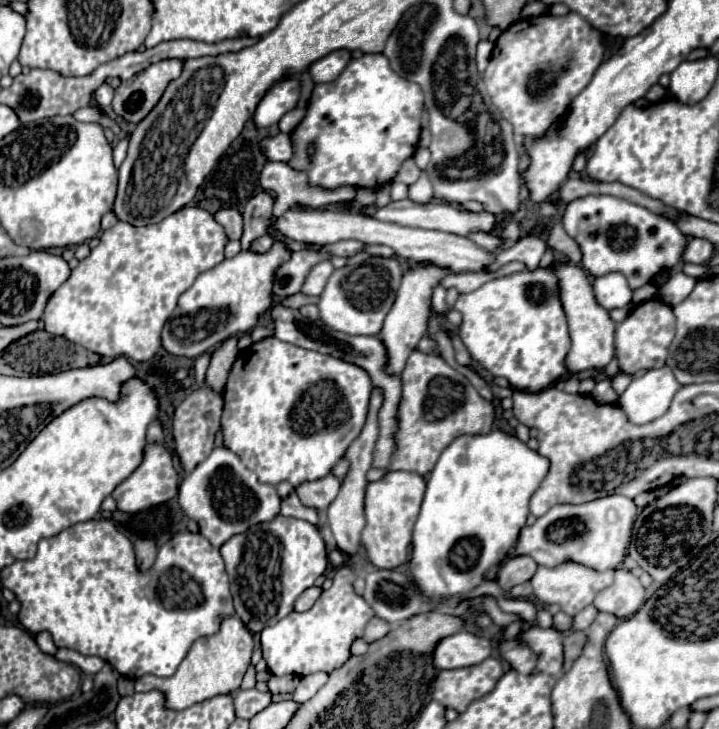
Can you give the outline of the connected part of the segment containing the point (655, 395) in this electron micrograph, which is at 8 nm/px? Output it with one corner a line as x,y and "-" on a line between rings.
669,367
649,369
643,375
633,377
631,385
619,397
619,407
627,413
631,423
649,423
665,415
679,387
681,385
673,379
673,371
669,371

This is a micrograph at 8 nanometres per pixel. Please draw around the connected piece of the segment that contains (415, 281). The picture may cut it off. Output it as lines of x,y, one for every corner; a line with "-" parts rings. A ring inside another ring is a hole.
425,263
425,265
417,267
417,269
409,269
403,275
401,287
397,291
395,305
391,307
391,311
389,311
387,319
385,319
385,325
383,325
381,333
379,333
379,339
385,343
385,349
387,349
387,365
385,365
385,371
389,371
389,375
401,375
403,373
405,363
407,363
407,357
417,347
419,339
427,333
427,323
429,323
429,315
431,315
431,309
429,309
431,291
441,281
441,277
445,273
449,273
449,271

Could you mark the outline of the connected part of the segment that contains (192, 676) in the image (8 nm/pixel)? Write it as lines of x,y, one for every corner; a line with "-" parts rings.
227,615
221,621
221,627
215,635
203,637
193,643
185,659
181,661
177,673
167,679
159,679
155,675
143,675
135,681
135,691
151,691
159,689
167,695
167,707
169,709
187,709
195,703
201,703
205,699
211,699
221,693
231,693
239,689
241,679
249,667
253,653
253,635
251,631
237,619
237,615

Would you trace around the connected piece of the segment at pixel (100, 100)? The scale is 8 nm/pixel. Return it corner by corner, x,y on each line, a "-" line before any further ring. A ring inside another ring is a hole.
103,83
103,85
95,91
93,99
95,99
95,103
97,103
101,109
109,109
111,99
113,99
113,87
107,85
107,83

